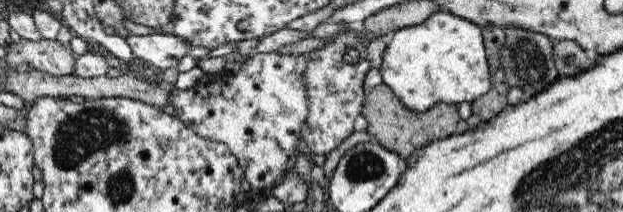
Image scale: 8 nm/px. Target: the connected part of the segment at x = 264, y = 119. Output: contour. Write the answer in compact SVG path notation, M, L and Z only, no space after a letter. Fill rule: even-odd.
M279 49L277 51L273 50L273 52L254 52L245 58L245 62L239 66L239 70L235 73L228 71L222 71L215 75L211 73L203 73L193 88L168 88L168 106L173 108L173 116L175 116L175 119L178 119L185 126L188 126L201 138L221 142L227 145L229 150L236 156L239 166L243 170L244 178L249 185L251 185L252 189L257 194L267 194L269 190L278 186L288 176L288 173L293 170L293 158L298 154L297 146L299 146L299 140L302 139L302 128L305 127L305 123L307 123L310 114L307 86L306 82L304 82L304 75L306 74L306 69L309 67L309 64L310 58L307 54L284 54L284 52L280 52Z

